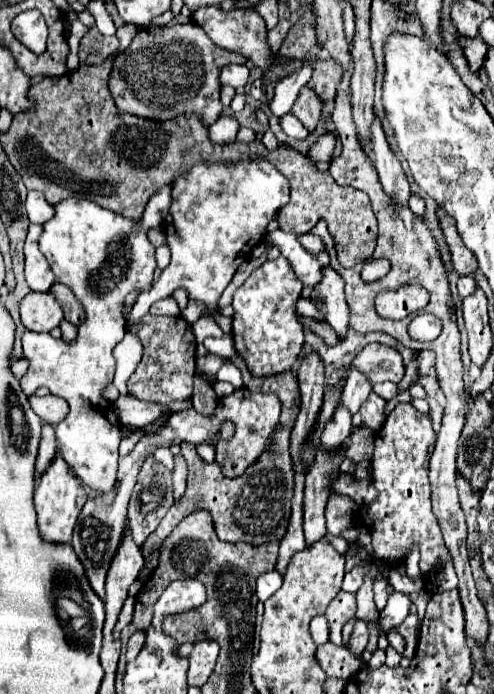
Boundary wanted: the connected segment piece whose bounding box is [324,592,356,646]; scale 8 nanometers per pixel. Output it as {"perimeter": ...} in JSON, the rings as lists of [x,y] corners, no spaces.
{"perimeter":[[[338,592],[338,596],[332,600],[324,616],[328,618],[328,626],[330,626],[330,642],[340,646],[342,644],[340,640],[342,624],[356,616],[356,596],[348,592]]]}

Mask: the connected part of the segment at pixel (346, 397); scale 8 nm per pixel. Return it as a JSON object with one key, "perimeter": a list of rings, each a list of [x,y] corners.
{"perimeter":[[[350,370],[348,382],[346,382],[344,392],[342,392],[344,406],[348,406],[348,410],[352,410],[352,414],[356,414],[360,410],[360,406],[364,404],[364,400],[368,398],[370,392],[372,392],[370,380],[362,372]]]}

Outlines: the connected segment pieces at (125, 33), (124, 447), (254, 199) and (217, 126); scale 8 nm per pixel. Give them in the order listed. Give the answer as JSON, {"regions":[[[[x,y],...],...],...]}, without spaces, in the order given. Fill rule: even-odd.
{"regions":[[[[126,24],[124,28],[118,28],[118,34],[122,34],[122,42],[120,42],[120,48],[118,48],[116,56],[126,52],[126,48],[128,48],[128,46],[130,46],[130,42],[132,42],[132,38],[138,34],[138,28],[136,28],[136,26],[132,26],[132,24]]],[[[144,428],[139,430],[135,435],[127,438],[126,440],[123,440],[119,445],[119,455],[126,456],[129,454],[130,450],[134,448],[137,441],[140,440],[142,434],[143,434]]],[[[242,158],[232,164],[194,164],[186,174],[178,176],[172,184],[172,204],[168,210],[166,220],[162,222],[162,230],[168,238],[168,246],[172,250],[172,262],[168,268],[162,270],[160,278],[152,284],[152,288],[138,296],[132,312],[130,322],[138,322],[144,314],[148,314],[148,308],[152,302],[162,300],[170,296],[176,288],[186,288],[190,298],[208,302],[208,306],[214,306],[218,298],[222,296],[224,288],[232,280],[236,268],[250,258],[252,250],[264,242],[264,236],[268,232],[268,224],[276,218],[282,206],[288,204],[290,198],[290,182],[276,170],[274,164],[270,164],[266,158]]],[[[220,116],[212,126],[210,126],[210,138],[216,144],[228,144],[236,140],[238,134],[238,120],[234,116]]]]}

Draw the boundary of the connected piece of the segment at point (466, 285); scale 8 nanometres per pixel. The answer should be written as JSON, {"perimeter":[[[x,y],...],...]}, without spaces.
{"perimeter":[[[462,276],[462,278],[458,280],[458,292],[460,292],[462,298],[474,294],[474,290],[476,290],[476,282],[474,282],[472,276]]]}

